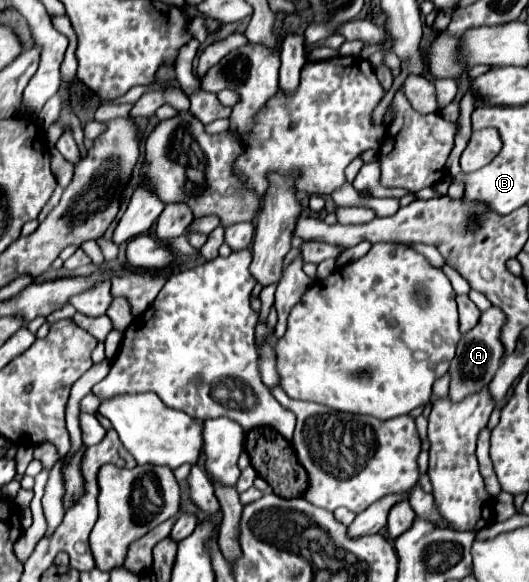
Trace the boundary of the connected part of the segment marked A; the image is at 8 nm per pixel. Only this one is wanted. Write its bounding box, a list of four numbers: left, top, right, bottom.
[447,306,507,402]

